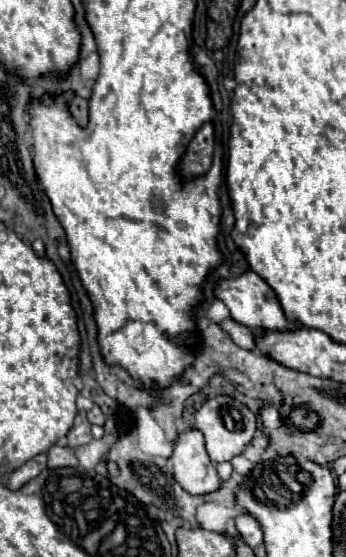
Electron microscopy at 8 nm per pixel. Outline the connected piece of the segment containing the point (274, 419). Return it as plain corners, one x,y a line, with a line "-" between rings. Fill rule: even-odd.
269,404
259,410
259,418
261,418
263,426
267,426
267,428
277,428
277,426
281,426
279,412
277,412
273,406
269,406

